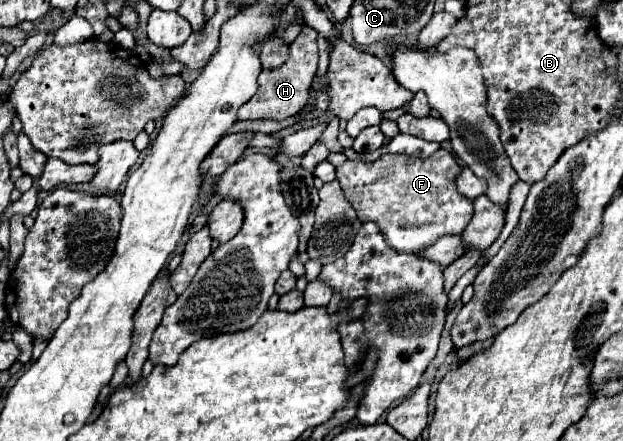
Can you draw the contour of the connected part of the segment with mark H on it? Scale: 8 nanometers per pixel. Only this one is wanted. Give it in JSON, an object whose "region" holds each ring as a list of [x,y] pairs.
{"region":[[[303,26],[301,34],[295,42],[289,44],[289,60],[273,70],[263,70],[259,74],[259,90],[257,94],[239,108],[239,120],[253,120],[253,118],[267,118],[267,120],[285,120],[301,108],[307,106],[309,100],[309,86],[317,72],[319,48],[317,48],[317,32],[309,26]]]}

